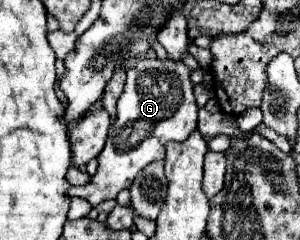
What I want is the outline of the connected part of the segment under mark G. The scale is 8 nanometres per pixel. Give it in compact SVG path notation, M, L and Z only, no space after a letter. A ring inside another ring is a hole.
M140 58L138 62L134 62L128 70L126 70L126 86L124 92L118 100L118 114L116 114L116 124L110 128L108 132L108 140L104 150L98 156L98 170L96 174L90 178L90 182L86 186L70 186L68 196L80 196L84 200L88 200L92 206L104 202L104 200L112 200L116 198L116 194L124 188L130 188L134 178L152 162L164 160L166 150L164 144L174 140L174 138L188 138L188 134L196 128L196 116L198 116L198 106L192 94L192 84L190 84L190 70L184 62L160 62L158 58Z

